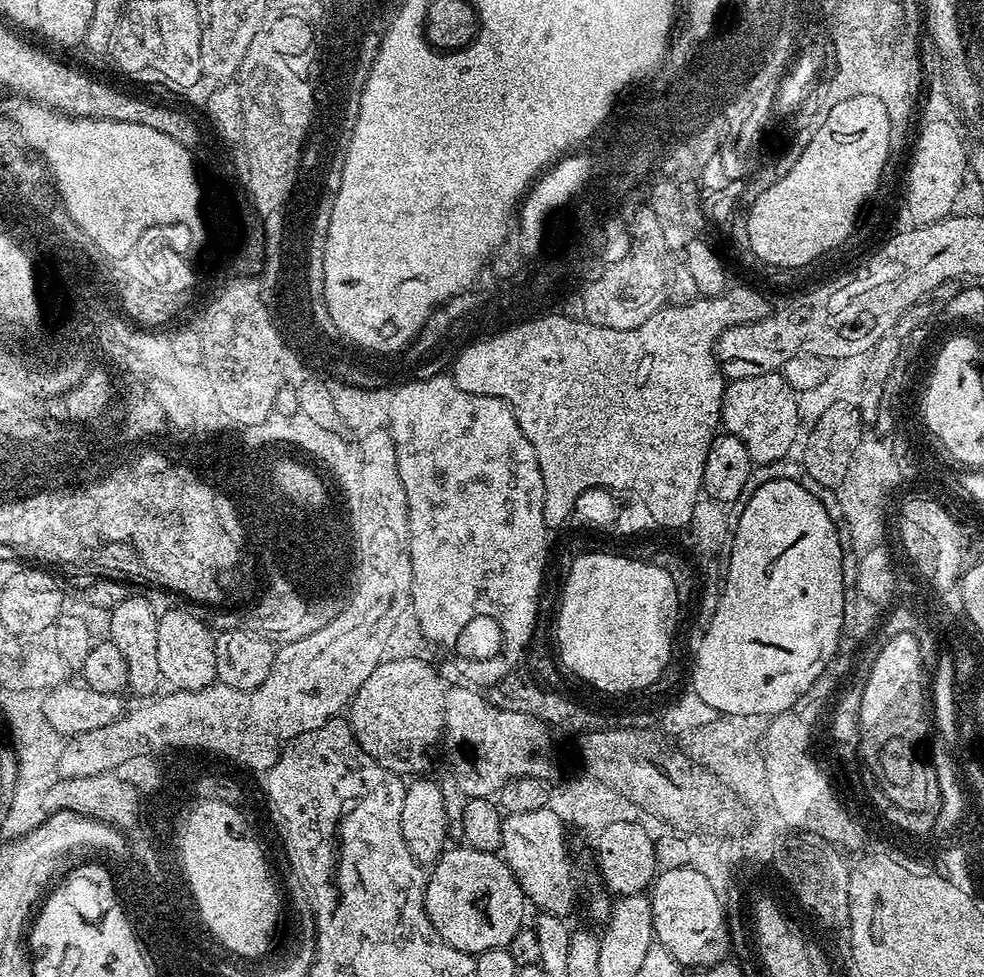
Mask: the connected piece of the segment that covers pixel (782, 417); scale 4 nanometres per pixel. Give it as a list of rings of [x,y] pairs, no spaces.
[[[780,372],[733,380],[724,391],[724,405],[720,411],[723,431],[729,436],[737,436],[750,450],[753,465],[767,466],[781,463],[787,457],[784,455],[795,446],[796,431],[800,428],[800,404],[796,399],[797,393]]]

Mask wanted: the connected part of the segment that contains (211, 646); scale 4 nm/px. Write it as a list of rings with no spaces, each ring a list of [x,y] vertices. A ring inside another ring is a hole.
[[[168,608],[158,616],[158,664],[160,675],[176,690],[202,690],[217,683],[218,640],[207,623],[184,608]]]

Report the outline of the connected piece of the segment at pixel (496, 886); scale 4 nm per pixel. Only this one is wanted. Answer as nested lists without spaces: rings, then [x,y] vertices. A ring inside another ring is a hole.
[[[469,846],[449,847],[431,869],[432,877],[427,877],[423,889],[424,908],[428,911],[434,930],[450,946],[469,954],[508,948],[511,940],[522,931],[524,924],[524,904],[526,897],[514,878],[510,866],[495,852],[483,852]]]

